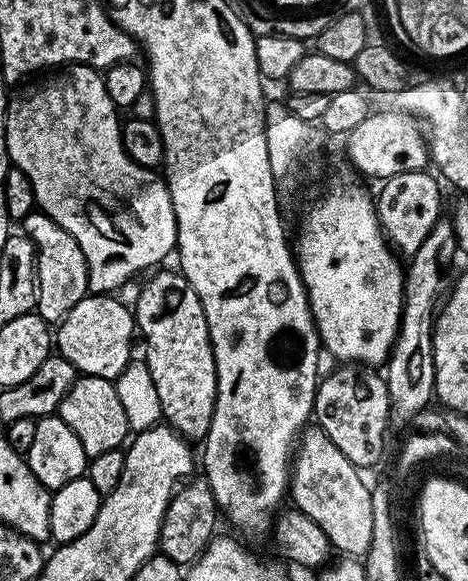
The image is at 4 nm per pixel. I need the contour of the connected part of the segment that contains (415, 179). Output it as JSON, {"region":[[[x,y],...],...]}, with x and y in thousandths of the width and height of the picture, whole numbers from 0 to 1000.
{"region":[[[917,293],[844,299],[833,310],[812,318],[814,332],[803,332],[806,373],[814,379],[814,396],[823,401],[833,422],[850,435],[878,444],[904,423],[904,410],[944,377],[942,324]]]}

